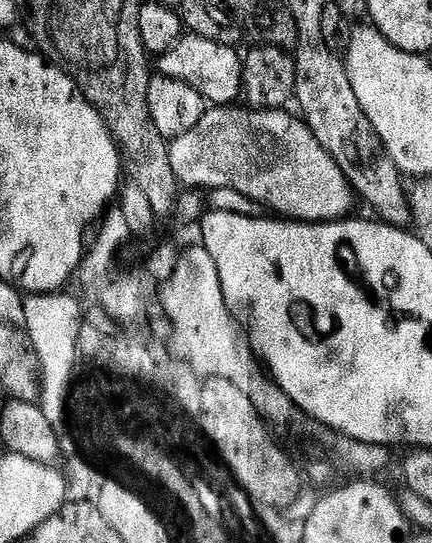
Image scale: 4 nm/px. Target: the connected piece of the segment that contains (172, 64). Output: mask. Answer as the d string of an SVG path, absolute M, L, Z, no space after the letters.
M183 35L167 53L161 54L156 61L156 69L161 76L171 77L182 83L188 83L207 102L214 107L230 107L243 96L242 63L243 58L232 46L222 41L213 41L193 35Z

